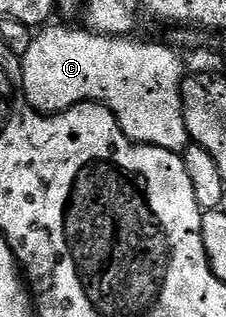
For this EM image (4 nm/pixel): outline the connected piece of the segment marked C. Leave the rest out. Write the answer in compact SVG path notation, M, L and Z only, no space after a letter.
M61 24L65 26L46 25L44 28L38 29L34 33L31 40L31 48L27 48L27 52L21 58L21 77L19 79L19 90L25 93L24 101L33 110L37 110L41 114L62 114L64 110L70 110L72 106L80 106L83 102L96 102L102 106L107 106L109 111L117 118L117 123L121 126L121 131L127 135L135 144L142 146L161 146L165 150L174 152L184 151L185 147L190 145L191 139L187 132L187 124L183 120L183 112L181 111L181 83L186 77L187 71L181 63L181 58L169 46L156 46L153 42L136 42L133 36L114 36L112 34L95 34L88 28L80 28L81 30L72 30L72 25Z

